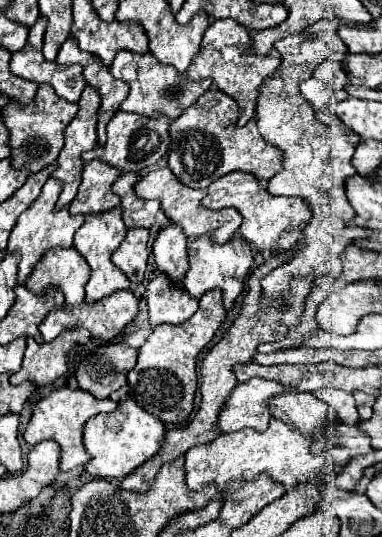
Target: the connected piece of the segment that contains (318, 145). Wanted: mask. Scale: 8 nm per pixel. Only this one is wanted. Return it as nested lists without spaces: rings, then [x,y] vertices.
[[[320,20],[316,24],[312,24],[308,28],[308,34],[314,34],[314,38],[306,38],[302,34],[296,34],[296,36],[286,36],[282,40],[276,42],[276,50],[282,54],[282,64],[278,68],[278,72],[266,80],[262,86],[260,86],[260,96],[258,96],[258,130],[262,134],[262,138],[280,148],[284,152],[282,156],[282,170],[276,172],[276,176],[268,182],[268,192],[272,196],[300,196],[310,212],[312,212],[310,222],[302,224],[302,239],[297,243],[292,251],[296,248],[296,254],[290,254],[290,258],[280,264],[280,268],[276,268],[272,274],[268,274],[264,280],[262,280],[262,300],[260,300],[260,306],[264,308],[270,308],[272,304],[278,304],[278,298],[284,298],[284,296],[290,296],[290,280],[292,278],[304,278],[304,276],[314,276],[314,280],[318,278],[324,278],[324,276],[330,276],[330,274],[342,274],[342,252],[344,248],[351,242],[354,242],[357,237],[364,237],[366,232],[363,228],[358,227],[352,222],[355,212],[352,206],[349,204],[346,197],[345,182],[346,178],[356,174],[356,169],[351,164],[352,156],[354,156],[354,146],[352,142],[348,140],[348,134],[346,130],[342,128],[328,128],[324,122],[320,122],[316,116],[314,116],[314,110],[310,108],[310,104],[300,96],[300,82],[310,78],[312,76],[312,70],[324,62],[326,58],[330,58],[332,54],[336,52],[348,52],[346,44],[340,40],[338,36],[338,20]]]

